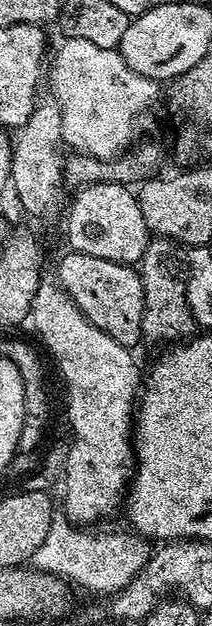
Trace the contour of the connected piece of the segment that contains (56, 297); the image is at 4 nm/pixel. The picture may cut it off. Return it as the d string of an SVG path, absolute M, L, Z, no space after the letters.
M40 283L37 294L31 303L30 323L35 323L45 347L51 351L59 372L63 375L63 384L67 387L67 420L71 423L69 441L71 449L67 469L63 473L62 511L67 519L79 526L91 526L94 520L103 520L111 516L115 508L122 509L125 497L135 475L137 461L133 443L133 417L137 412L137 397L141 392L141 372L135 365L132 349L119 344L112 336L105 334L93 322L89 322L75 307L67 293L58 283Z

